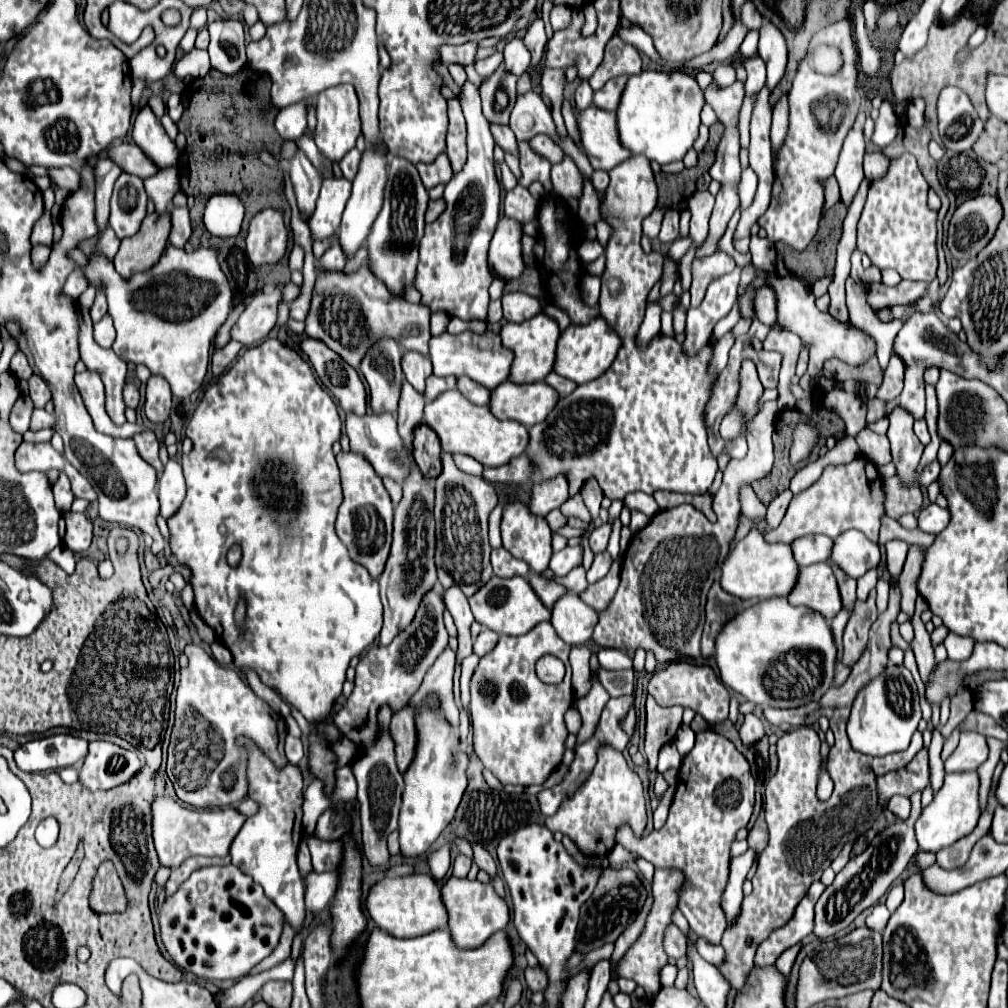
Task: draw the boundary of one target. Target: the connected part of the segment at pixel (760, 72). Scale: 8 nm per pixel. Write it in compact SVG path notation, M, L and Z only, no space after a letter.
M751 57L745 59L745 69L747 69L747 83L745 83L745 93L747 95L757 95L763 85L765 85L765 65L761 57Z

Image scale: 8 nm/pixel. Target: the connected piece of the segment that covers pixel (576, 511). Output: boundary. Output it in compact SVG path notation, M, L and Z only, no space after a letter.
M577 493L572 498L569 498L563 505L560 507L560 511L565 516L574 516L584 522L590 524L591 516L588 516L588 512L580 512L580 493Z

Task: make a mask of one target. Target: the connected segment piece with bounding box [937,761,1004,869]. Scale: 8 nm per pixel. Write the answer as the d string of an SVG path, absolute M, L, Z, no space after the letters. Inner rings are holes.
M1000 761L994 771L991 789L989 789L987 811L981 815L977 827L975 827L967 837L963 837L961 841L957 841L955 845L949 845L947 849L943 849L943 851L937 853L937 863L941 863L943 869L955 869L955 867L961 867L961 865L969 859L969 853L971 853L973 845L975 845L975 843L989 831L989 827L991 827L991 819L993 819L993 811L995 811L995 807L997 807L997 801L995 801L995 789L1003 768L1004 765Z

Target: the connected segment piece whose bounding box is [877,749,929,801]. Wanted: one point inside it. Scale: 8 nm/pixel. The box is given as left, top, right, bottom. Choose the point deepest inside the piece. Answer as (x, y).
(915, 776)

